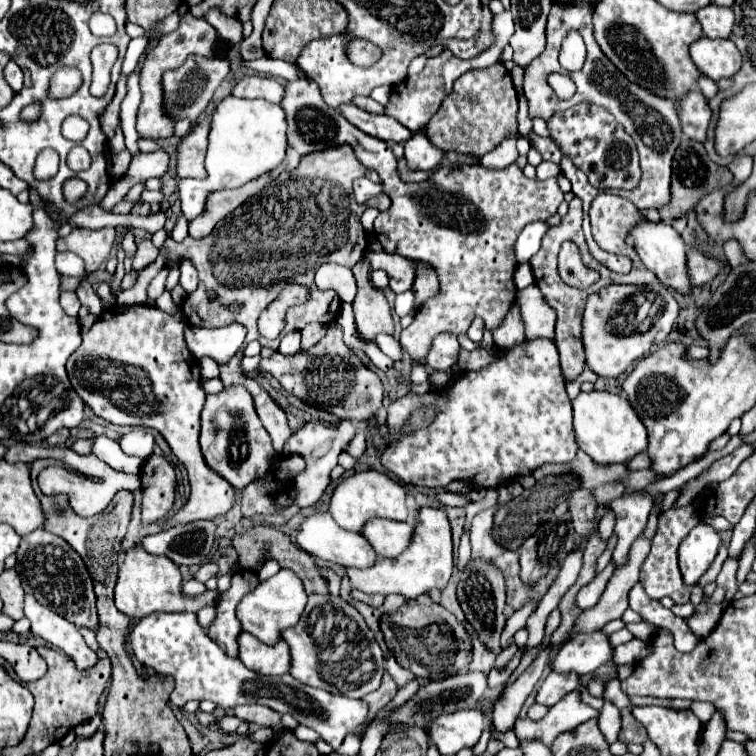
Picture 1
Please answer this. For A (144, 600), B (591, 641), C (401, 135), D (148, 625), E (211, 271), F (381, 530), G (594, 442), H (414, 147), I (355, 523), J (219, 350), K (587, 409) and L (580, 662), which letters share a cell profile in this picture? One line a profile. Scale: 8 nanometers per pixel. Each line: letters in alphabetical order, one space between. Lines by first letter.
A
B L
C
D
E
F
G K
H
I
J

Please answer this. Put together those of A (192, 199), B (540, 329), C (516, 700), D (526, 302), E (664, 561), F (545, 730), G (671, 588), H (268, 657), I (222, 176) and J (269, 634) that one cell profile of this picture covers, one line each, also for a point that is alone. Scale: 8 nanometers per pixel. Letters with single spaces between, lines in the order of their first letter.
A I
B D
C
E G
F
H
J

